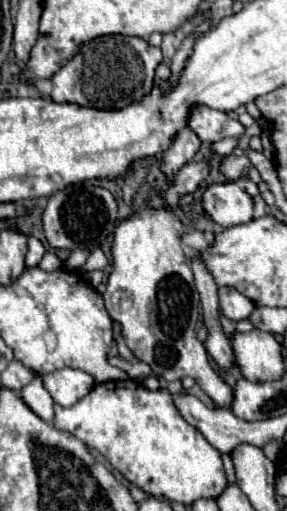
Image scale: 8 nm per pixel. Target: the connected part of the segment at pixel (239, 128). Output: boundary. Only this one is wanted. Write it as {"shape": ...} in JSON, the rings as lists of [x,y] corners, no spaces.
{"shape":[[[193,105],[191,117],[187,117],[187,125],[201,137],[201,141],[221,141],[223,137],[241,137],[245,127],[231,119],[227,113],[217,109],[207,109],[205,105]]]}

